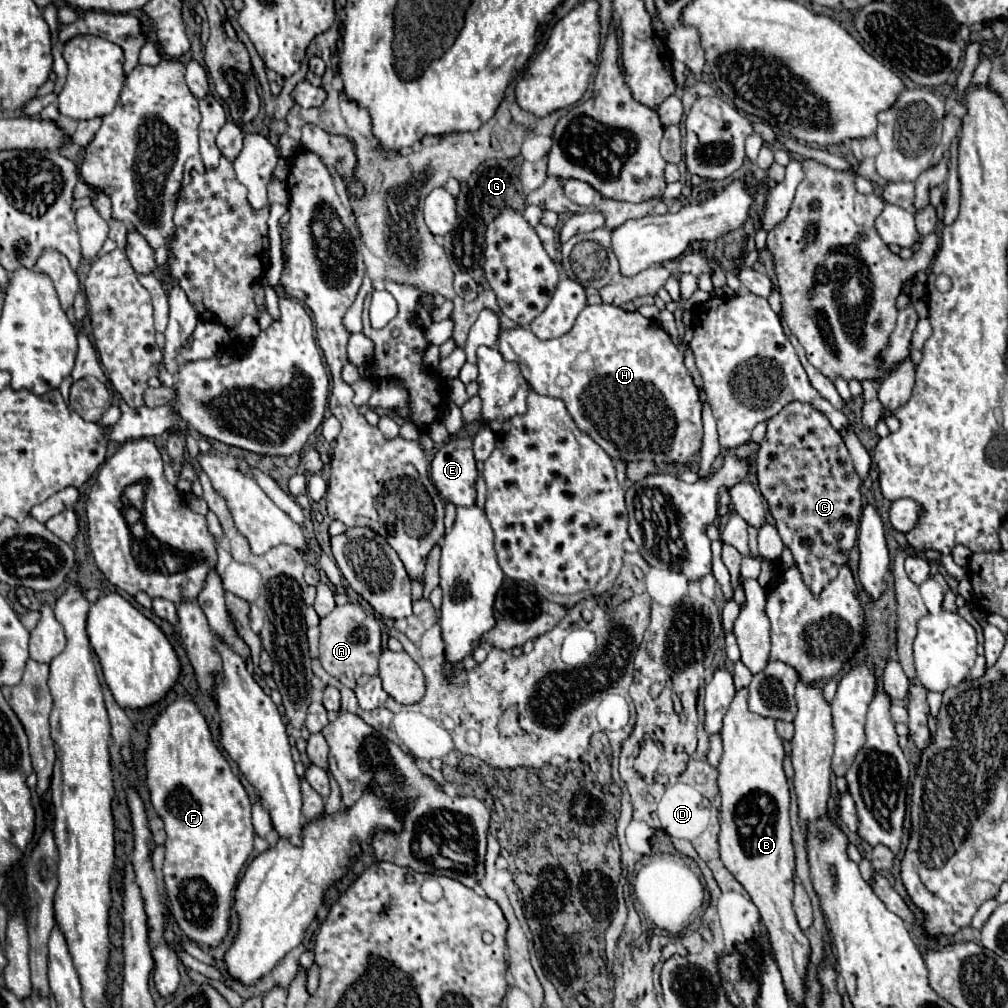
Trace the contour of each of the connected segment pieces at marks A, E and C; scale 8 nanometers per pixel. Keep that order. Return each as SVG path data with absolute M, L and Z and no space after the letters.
M356 604L336 606L326 618L320 620L320 662L328 674L338 678L344 686L354 688L356 680L364 674L378 674L378 660L380 658L380 622L372 614L366 614Z
M472 438L446 442L430 464L430 480L440 496L456 506L472 506L476 502L476 474Z
M798 400L786 404L782 412L768 420L768 430L760 448L756 452L756 474L758 474L758 490L768 502L770 514L774 516L776 530L786 548L790 548L794 556L794 564L802 572L804 584L818 596L826 584L836 578L842 564L848 562L852 548L858 540L858 526L862 516L862 500L860 486L862 480L854 470L848 448L832 428L832 424L818 412L812 404L802 404Z

